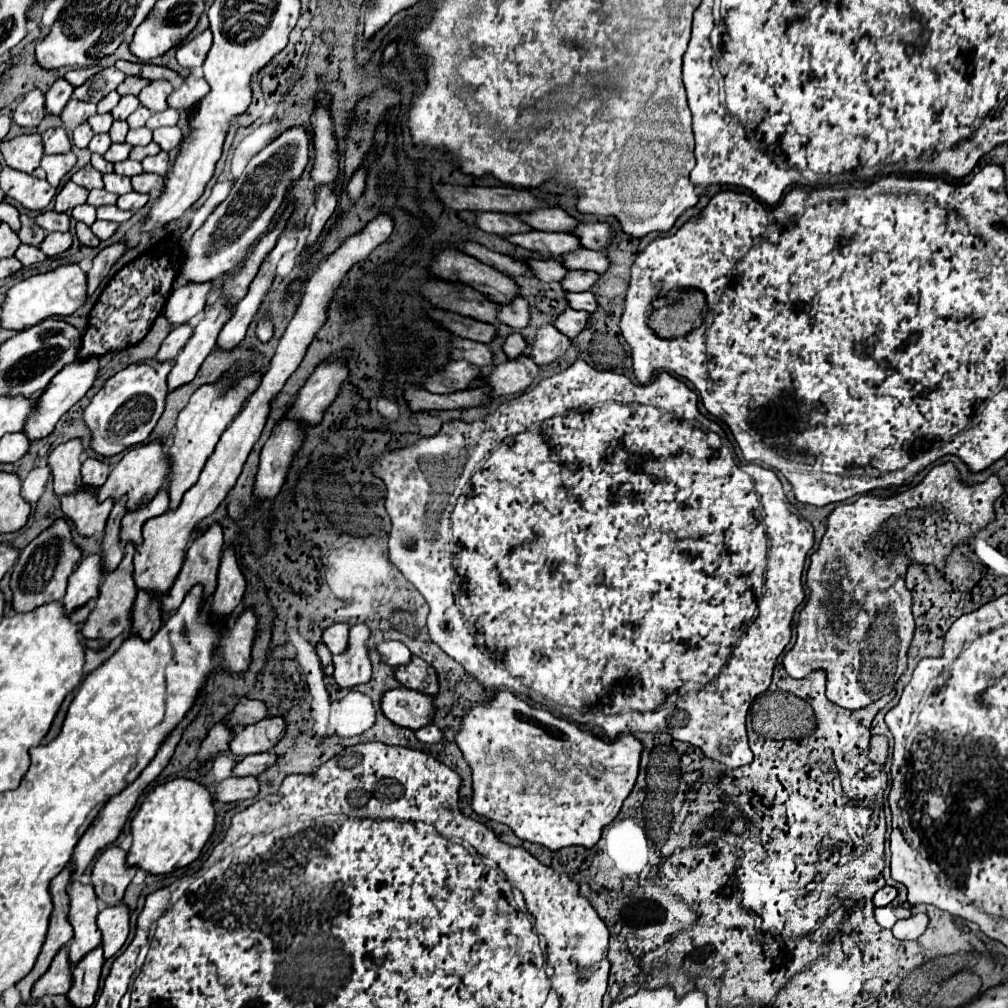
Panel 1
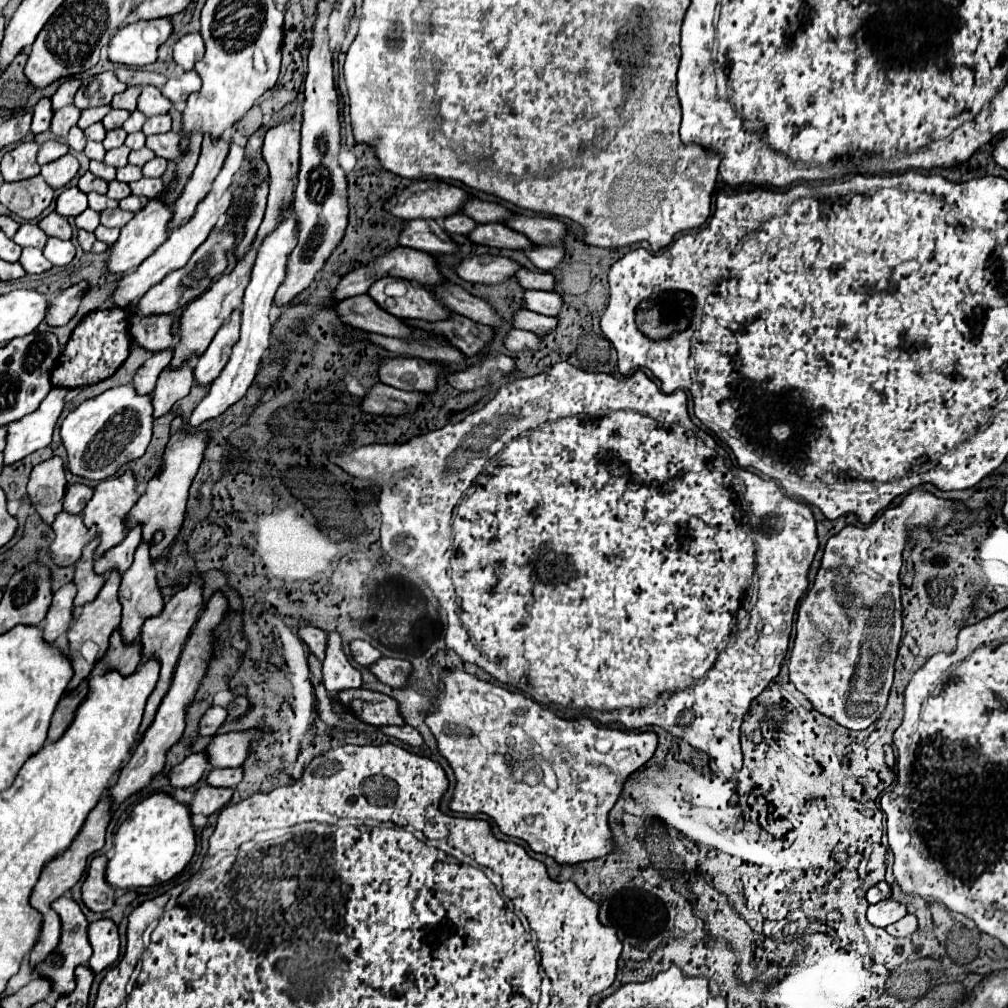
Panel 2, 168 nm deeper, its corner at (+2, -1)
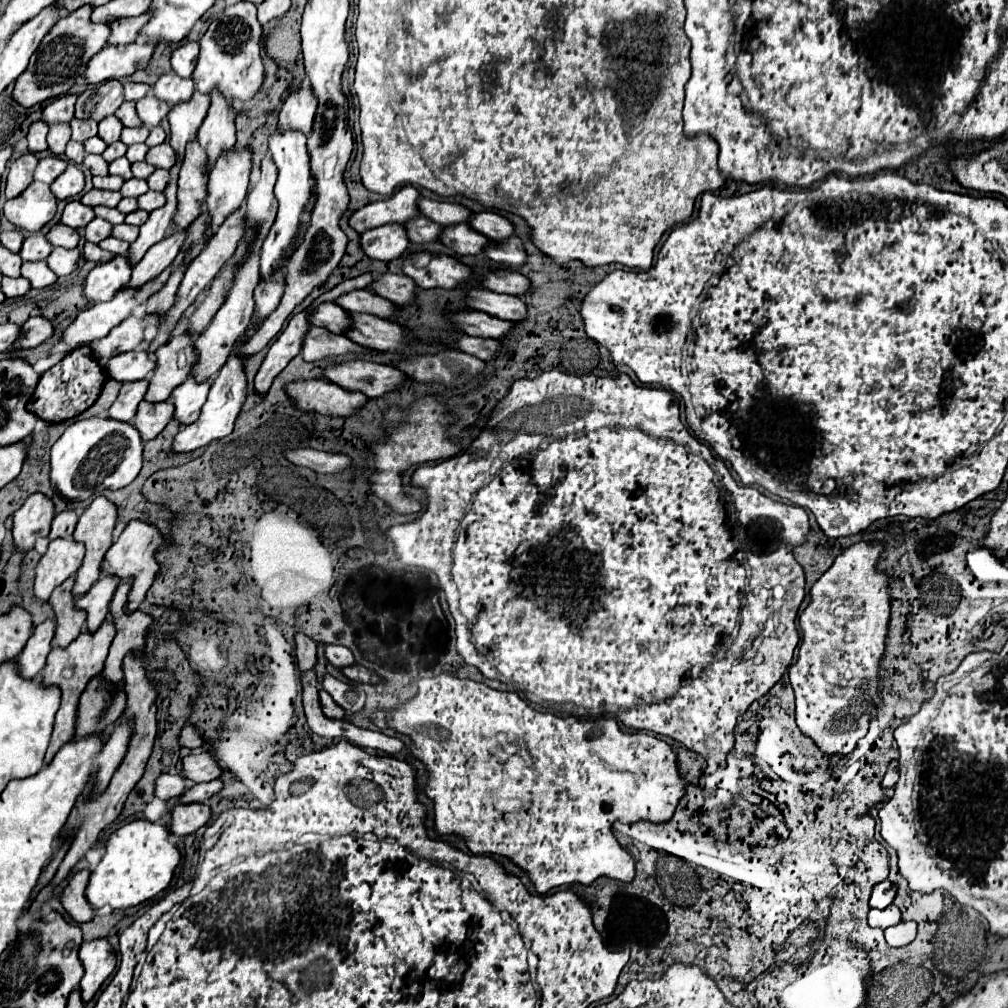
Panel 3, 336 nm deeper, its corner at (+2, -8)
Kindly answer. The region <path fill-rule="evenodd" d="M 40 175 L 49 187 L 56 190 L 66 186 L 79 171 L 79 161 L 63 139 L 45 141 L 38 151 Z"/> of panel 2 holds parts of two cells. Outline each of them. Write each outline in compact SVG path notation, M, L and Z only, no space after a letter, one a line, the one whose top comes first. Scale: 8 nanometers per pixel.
M63 139L45 141L39 148L37 161L40 166L43 166L51 163L51 161L55 161L55 159L60 159L70 151L70 148Z
M71 151L60 159L41 166L40 175L49 187L56 190L66 186L79 171L79 161Z

